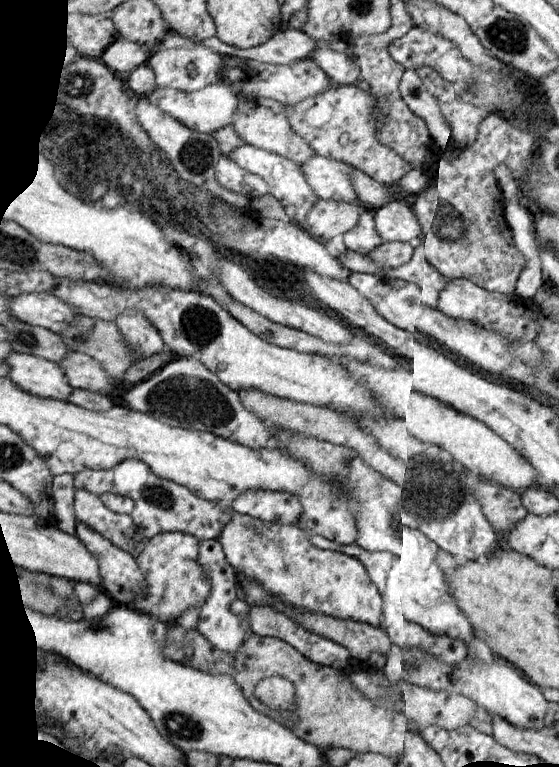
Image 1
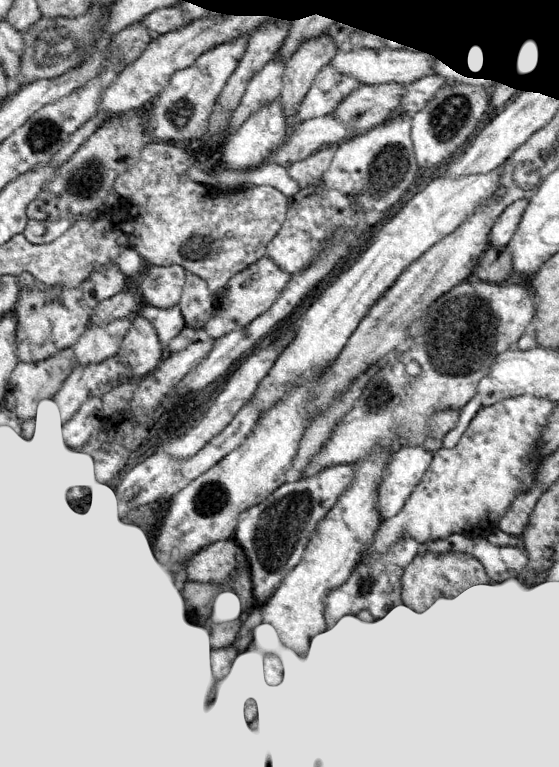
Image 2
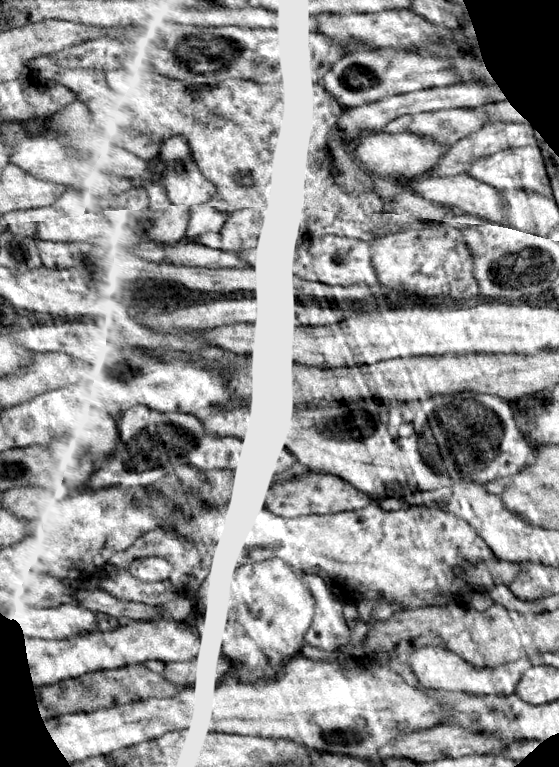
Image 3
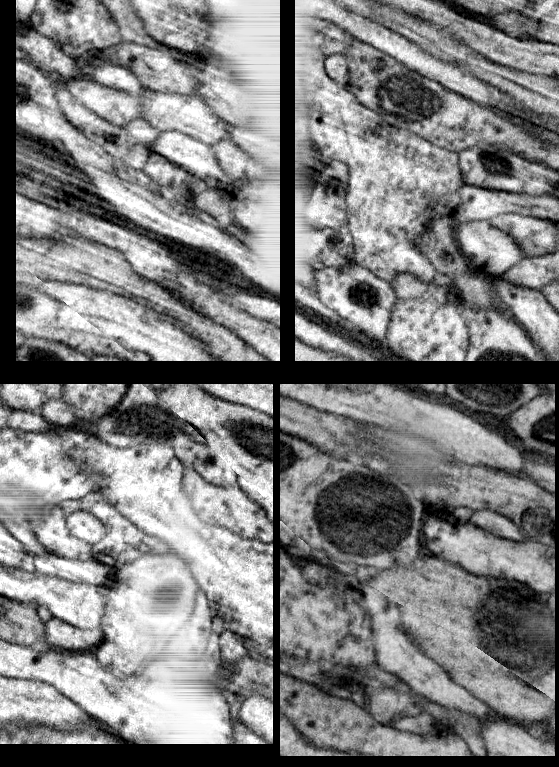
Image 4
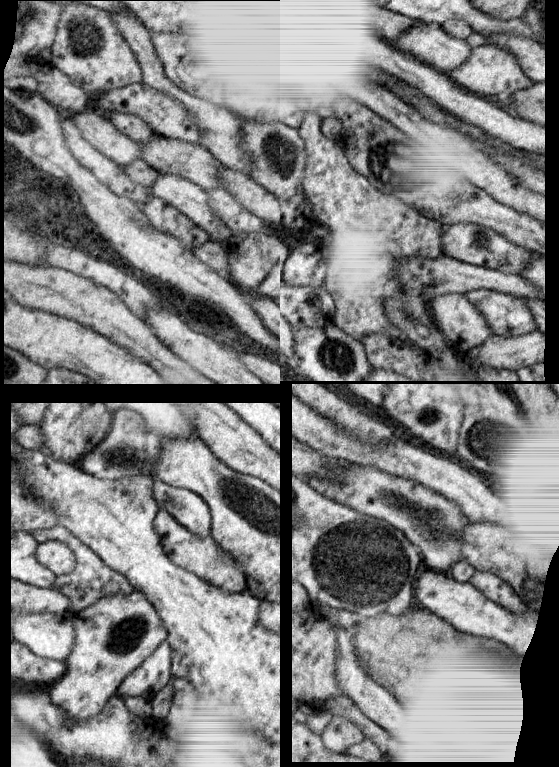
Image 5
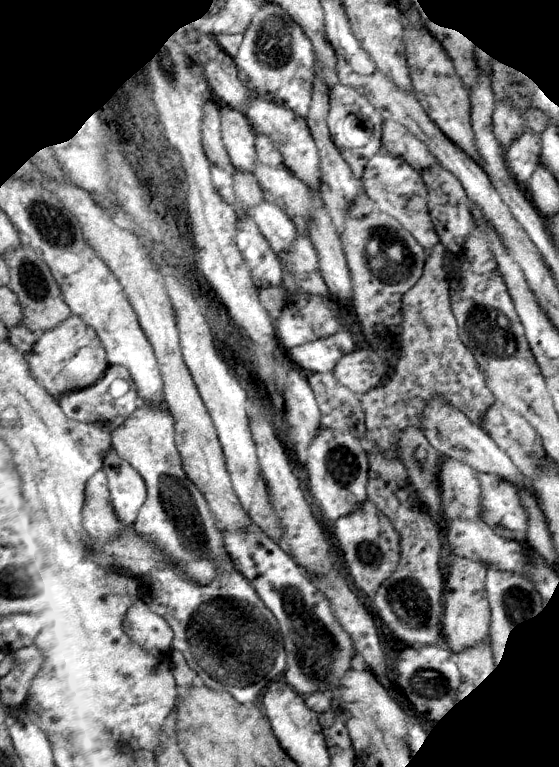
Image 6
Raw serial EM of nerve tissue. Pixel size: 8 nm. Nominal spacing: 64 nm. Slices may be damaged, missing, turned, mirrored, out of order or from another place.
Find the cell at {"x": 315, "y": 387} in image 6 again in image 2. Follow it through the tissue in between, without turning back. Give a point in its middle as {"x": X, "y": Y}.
{"x": 197, "y": 302}

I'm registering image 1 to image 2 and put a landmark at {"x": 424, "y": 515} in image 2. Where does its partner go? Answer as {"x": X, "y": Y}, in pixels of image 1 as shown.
{"x": 241, "y": 535}

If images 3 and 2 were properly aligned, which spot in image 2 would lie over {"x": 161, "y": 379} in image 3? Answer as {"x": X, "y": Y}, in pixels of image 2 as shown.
{"x": 237, "y": 479}

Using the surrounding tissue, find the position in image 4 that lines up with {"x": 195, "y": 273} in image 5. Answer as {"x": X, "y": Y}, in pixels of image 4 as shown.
{"x": 197, "y": 224}

